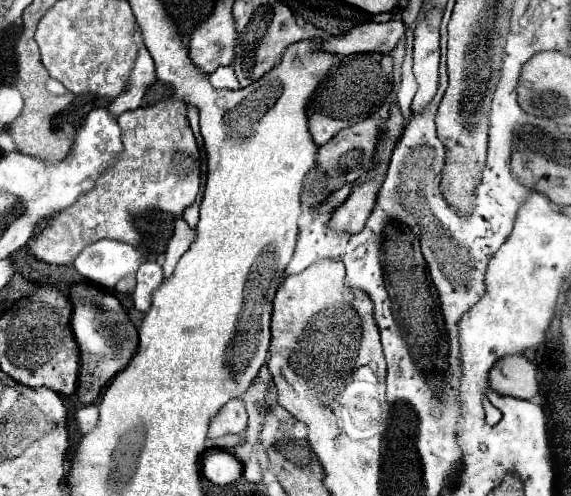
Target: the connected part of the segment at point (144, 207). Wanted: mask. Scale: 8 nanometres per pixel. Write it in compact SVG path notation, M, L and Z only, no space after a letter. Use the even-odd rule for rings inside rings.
M161 100L153 106L147 108L137 108L131 112L125 112L117 118L121 126L121 142L123 150L117 158L117 162L107 168L95 182L91 192L85 192L79 196L77 204L63 210L55 220L51 222L49 228L41 230L41 234L31 238L27 244L29 250L43 262L47 264L73 264L75 256L87 246L103 238L119 240L125 244L131 244L143 254L143 262L147 260L147 250L141 247L141 237L134 226L134 218L144 215L153 210L169 212L175 216L181 216L187 206L191 206L199 194L199 184L201 184L201 152L195 142L195 136L191 132L189 120L187 120L187 106L183 100Z

